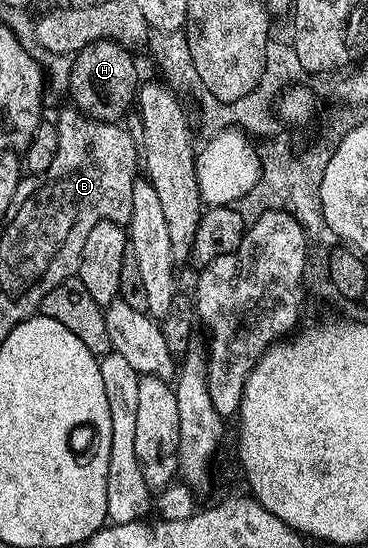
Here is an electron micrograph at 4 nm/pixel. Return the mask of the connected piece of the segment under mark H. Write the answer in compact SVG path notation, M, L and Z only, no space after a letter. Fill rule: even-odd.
M97 40L76 53L72 57L73 65L69 68L69 96L72 107L84 112L92 120L120 121L125 111L132 109L139 87L139 79L135 72L134 53L128 47L117 44L114 40Z

